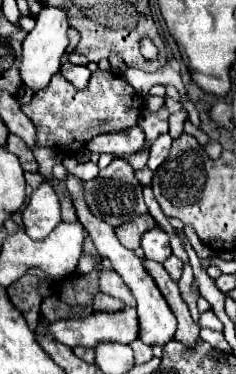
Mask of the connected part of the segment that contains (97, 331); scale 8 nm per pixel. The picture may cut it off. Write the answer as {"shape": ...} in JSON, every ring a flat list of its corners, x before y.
{"shape":[[123,308,113,314,95,312,85,320,57,320,49,322,47,332,69,348,95,348,99,342,131,344,137,338,137,312,135,308]]}

